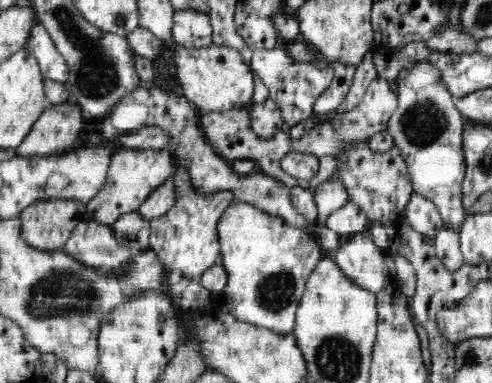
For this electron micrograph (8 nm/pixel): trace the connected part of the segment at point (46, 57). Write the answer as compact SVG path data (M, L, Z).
M39 22L32 27L26 46L37 59L44 77L62 84L66 83L69 78L67 63L46 28Z

